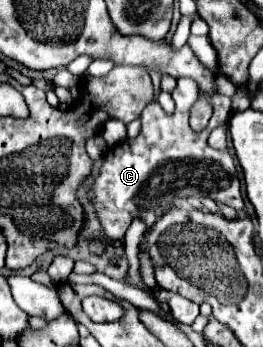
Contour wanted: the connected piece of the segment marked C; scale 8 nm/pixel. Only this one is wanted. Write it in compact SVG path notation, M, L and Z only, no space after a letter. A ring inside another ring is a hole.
M179 79L173 99L177 105L173 115L167 115L163 109L149 107L143 111L141 133L135 139L127 139L115 147L109 147L99 175L89 187L89 201L95 209L95 215L107 237L115 241L123 241L125 231L135 217L141 217L151 227L163 215L163 209L171 207L173 199L179 197L209 197L233 207L235 211L243 211L245 207L233 157L227 149L219 151L207 143L209 133L217 125L229 121L231 99L221 93L211 95L213 115L201 133L195 133L187 123L189 109L199 99L199 85L193 85L191 79Z

